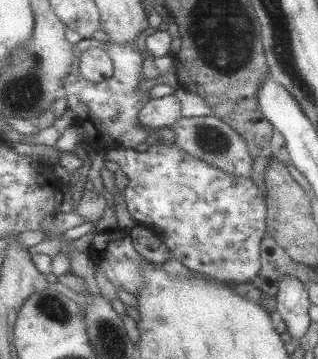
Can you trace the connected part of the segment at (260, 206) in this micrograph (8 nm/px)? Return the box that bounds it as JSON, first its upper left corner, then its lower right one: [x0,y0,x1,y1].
[107,140,270,283]

